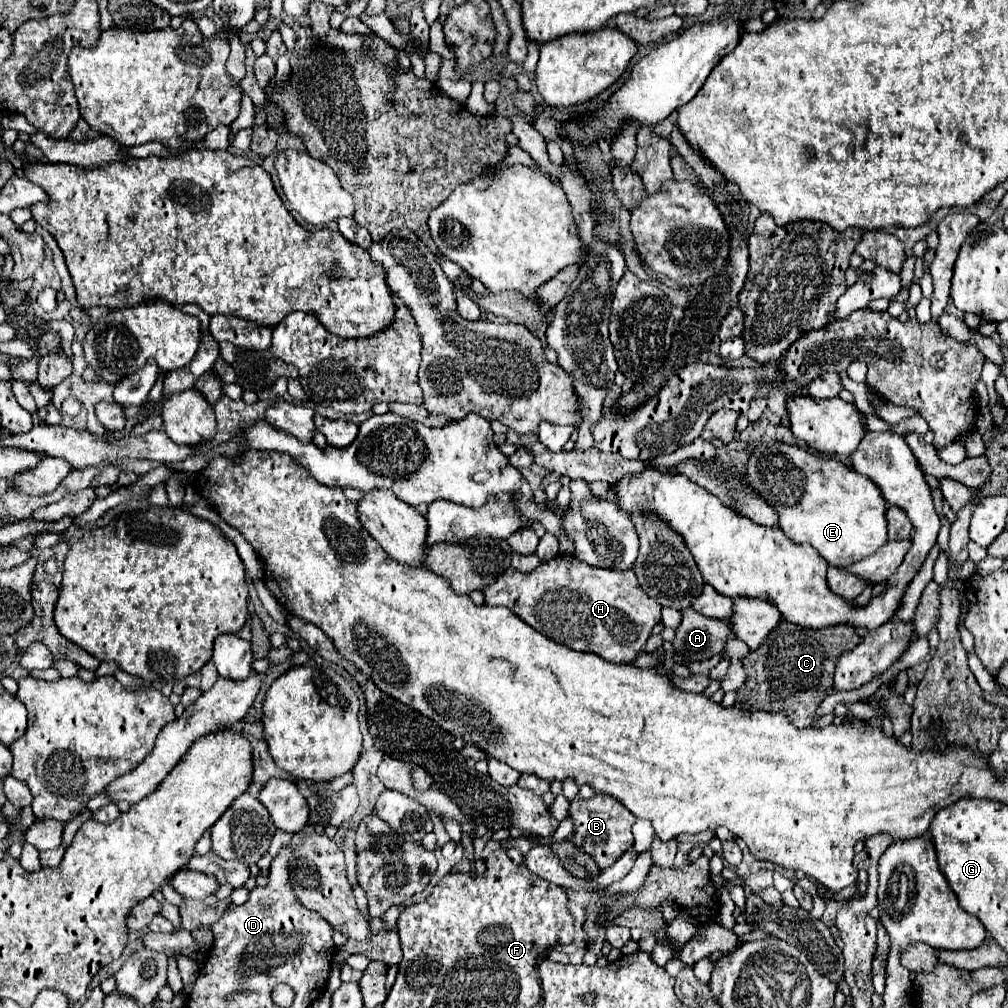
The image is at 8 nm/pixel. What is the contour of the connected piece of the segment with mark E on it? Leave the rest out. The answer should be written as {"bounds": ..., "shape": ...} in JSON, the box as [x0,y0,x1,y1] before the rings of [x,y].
{"bounds":[742,440,888,568],"shape":[[[758,440],[754,448],[750,448],[748,464],[742,470],[742,480],[748,488],[752,488],[764,502],[768,502],[780,516],[778,524],[784,534],[794,544],[810,544],[828,564],[836,568],[848,568],[858,560],[874,554],[886,540],[886,508],[888,504],[882,500],[880,490],[872,484],[870,478],[846,468],[836,458],[820,458],[798,446],[790,446],[784,442],[762,442]]]}

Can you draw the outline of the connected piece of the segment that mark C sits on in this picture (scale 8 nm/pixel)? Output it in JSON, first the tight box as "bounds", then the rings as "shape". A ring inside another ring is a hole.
{"bounds":[736,620,860,728],"shape":[[[782,620],[768,634],[768,638],[742,660],[746,682],[736,690],[736,702],[752,712],[782,712],[796,728],[810,728],[812,720],[816,718],[816,708],[832,690],[830,684],[838,656],[854,648],[858,640],[860,638],[852,626],[812,630]]]}

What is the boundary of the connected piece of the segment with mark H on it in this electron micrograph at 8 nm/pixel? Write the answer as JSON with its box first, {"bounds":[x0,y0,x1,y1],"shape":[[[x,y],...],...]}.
{"bounds":[482,554,662,664],"shape":[[[566,554],[540,562],[540,566],[528,574],[508,568],[482,592],[488,606],[510,608],[518,618],[550,640],[578,652],[594,652],[614,664],[630,664],[644,652],[654,624],[660,622],[662,608],[640,588],[632,570],[590,568],[576,556]]]}

